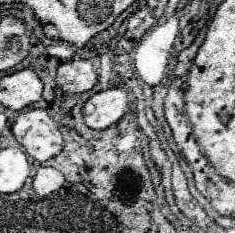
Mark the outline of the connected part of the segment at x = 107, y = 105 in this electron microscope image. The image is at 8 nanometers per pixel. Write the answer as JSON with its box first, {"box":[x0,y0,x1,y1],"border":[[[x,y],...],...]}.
{"box":[83,87,129,129],"border":[[[113,87],[89,97],[83,105],[83,119],[91,129],[107,129],[115,125],[129,109],[129,97],[123,89]]]}

